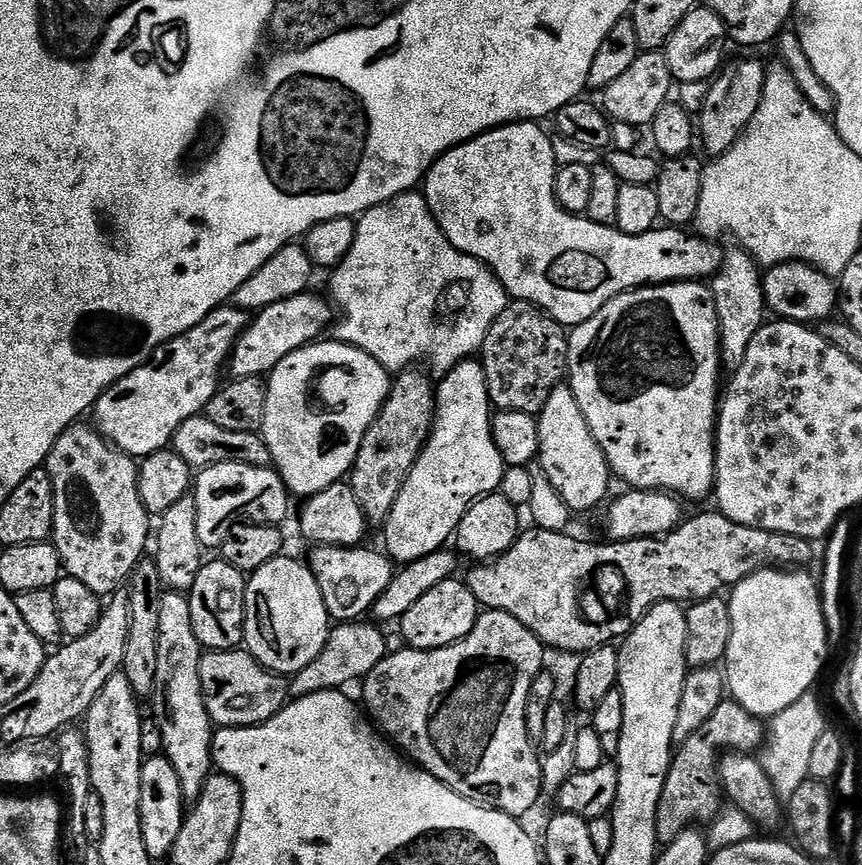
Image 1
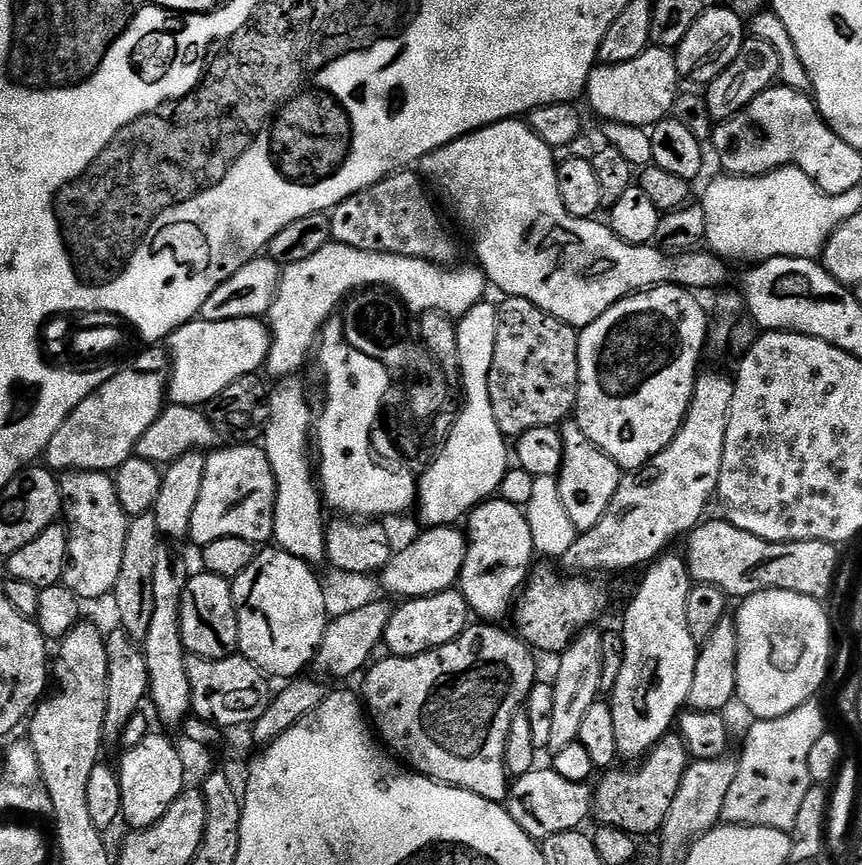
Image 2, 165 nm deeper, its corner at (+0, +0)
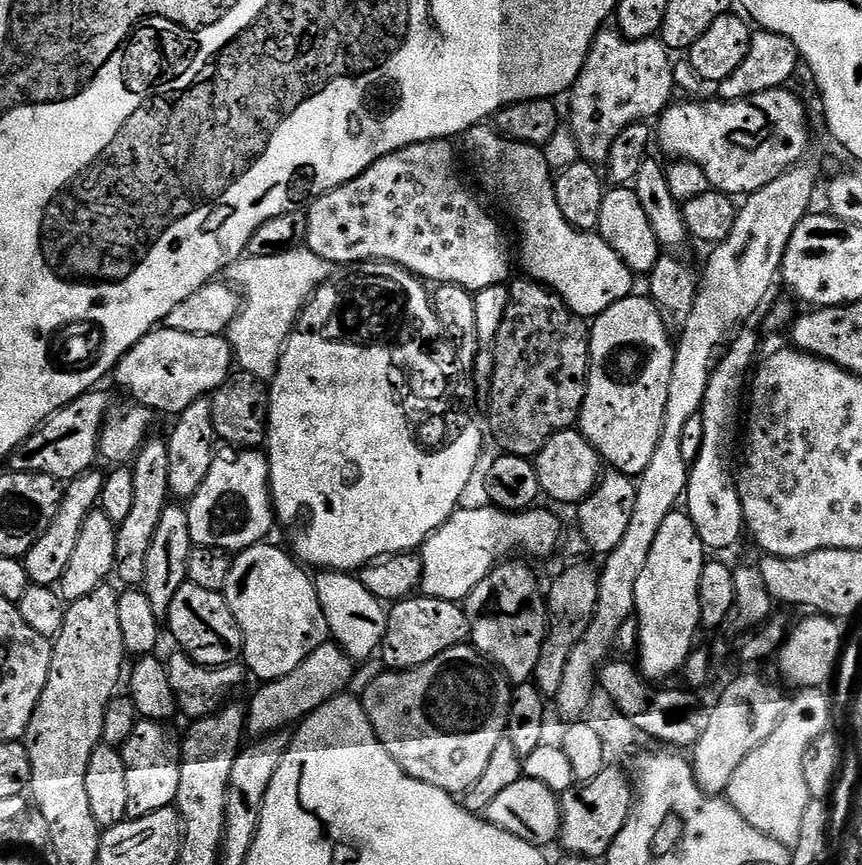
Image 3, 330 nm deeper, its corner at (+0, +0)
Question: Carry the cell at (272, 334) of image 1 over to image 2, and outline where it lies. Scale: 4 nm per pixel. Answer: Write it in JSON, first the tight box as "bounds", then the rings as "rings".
{"bounds":[166,318,272,408],"rings":[[[197,318],[174,330],[167,340],[168,352],[172,355],[172,377],[169,375],[166,380],[167,399],[173,404],[194,408],[218,398],[230,382],[257,375],[267,365],[272,333],[260,318],[230,318],[230,322]]]}

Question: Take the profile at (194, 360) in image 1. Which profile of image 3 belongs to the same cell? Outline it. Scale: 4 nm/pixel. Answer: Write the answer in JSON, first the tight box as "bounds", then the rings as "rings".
{"bounds":[7,391,110,482],"rings":[[[90,391],[57,410],[46,423],[41,424],[40,429],[30,434],[30,438],[26,438],[26,442],[22,442],[13,450],[7,467],[14,472],[46,474],[61,482],[93,471],[95,464],[92,463],[98,460],[100,451],[100,432],[104,428],[104,421],[110,415],[108,396],[100,391]]]}

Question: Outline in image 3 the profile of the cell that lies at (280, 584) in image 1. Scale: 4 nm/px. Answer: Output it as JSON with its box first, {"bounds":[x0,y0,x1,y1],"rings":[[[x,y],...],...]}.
{"bounds":[223,543,329,682],"rings":[[[272,543],[255,544],[235,553],[230,566],[230,578],[226,578],[223,590],[224,599],[228,601],[244,639],[243,663],[247,671],[251,675],[253,672],[260,682],[277,680],[290,674],[290,670],[298,667],[311,652],[318,650],[318,646],[329,639],[315,579],[311,575],[308,577],[303,572],[305,569],[289,553],[288,557],[278,545]]]}

